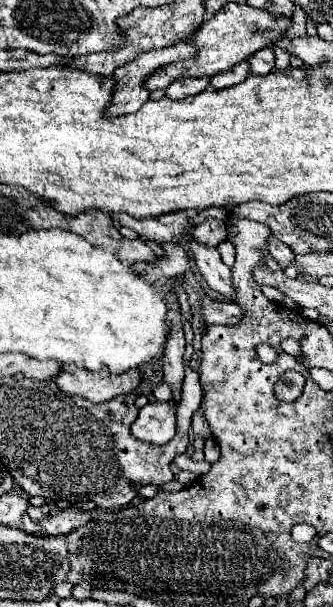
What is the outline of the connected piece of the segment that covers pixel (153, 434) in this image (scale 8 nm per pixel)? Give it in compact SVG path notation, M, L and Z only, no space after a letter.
M172 399L142 407L132 425L132 435L152 445L166 445L176 435L176 407L172 407Z

